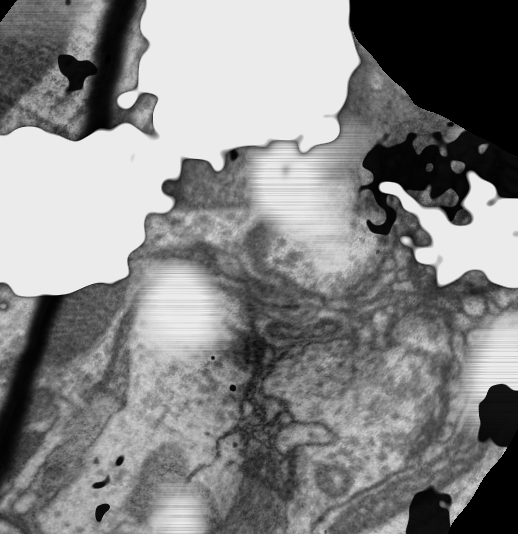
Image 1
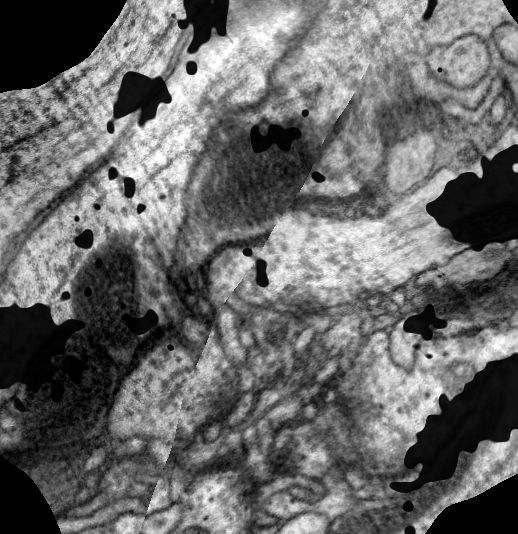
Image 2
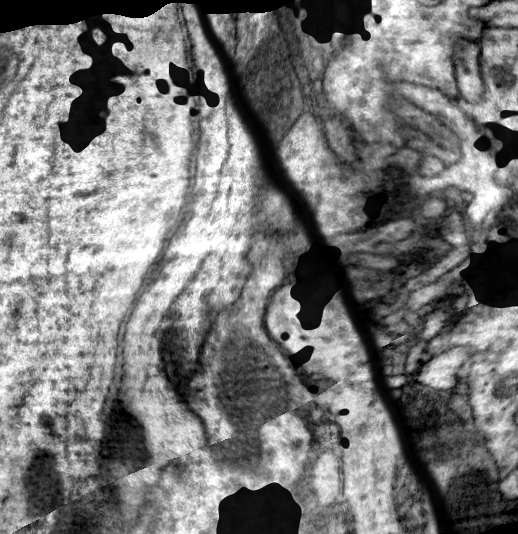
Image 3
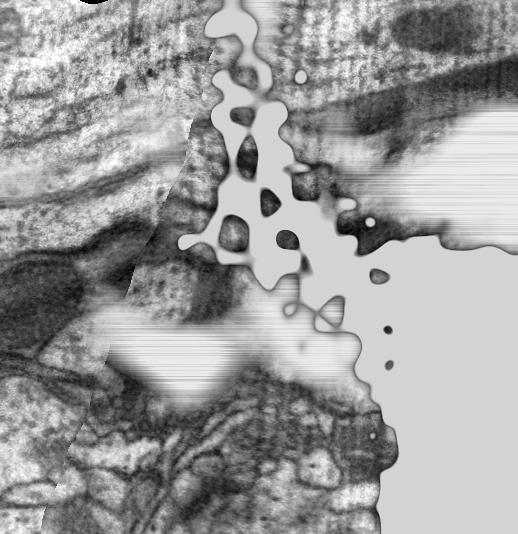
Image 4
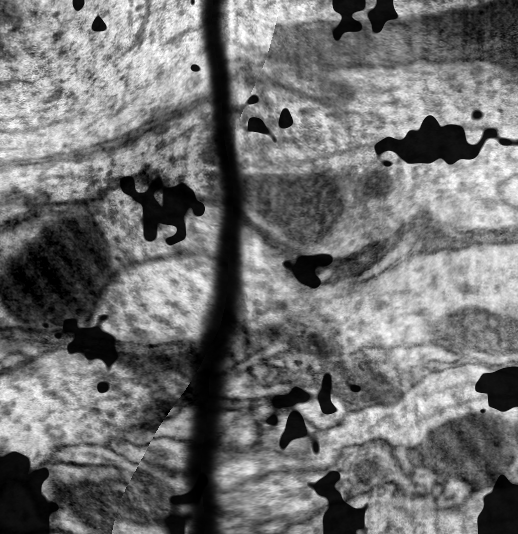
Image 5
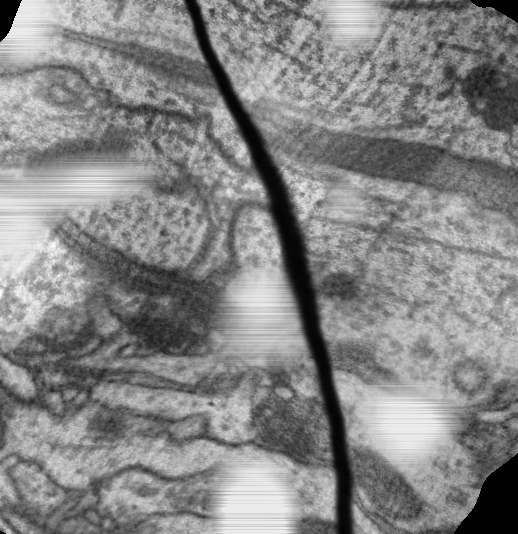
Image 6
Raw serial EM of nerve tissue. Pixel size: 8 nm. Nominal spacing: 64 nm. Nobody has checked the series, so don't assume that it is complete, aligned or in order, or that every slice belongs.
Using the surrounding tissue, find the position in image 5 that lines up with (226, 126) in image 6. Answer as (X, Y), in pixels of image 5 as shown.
(166, 162)

